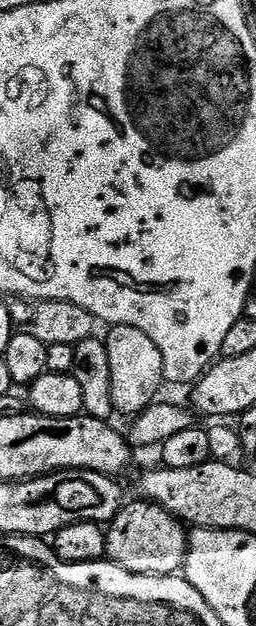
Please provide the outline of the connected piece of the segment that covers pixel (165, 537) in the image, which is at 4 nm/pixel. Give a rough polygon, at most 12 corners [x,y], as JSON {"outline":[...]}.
{"outline":[[153,502],[127,503],[105,555],[141,576],[185,565],[188,532]]}

